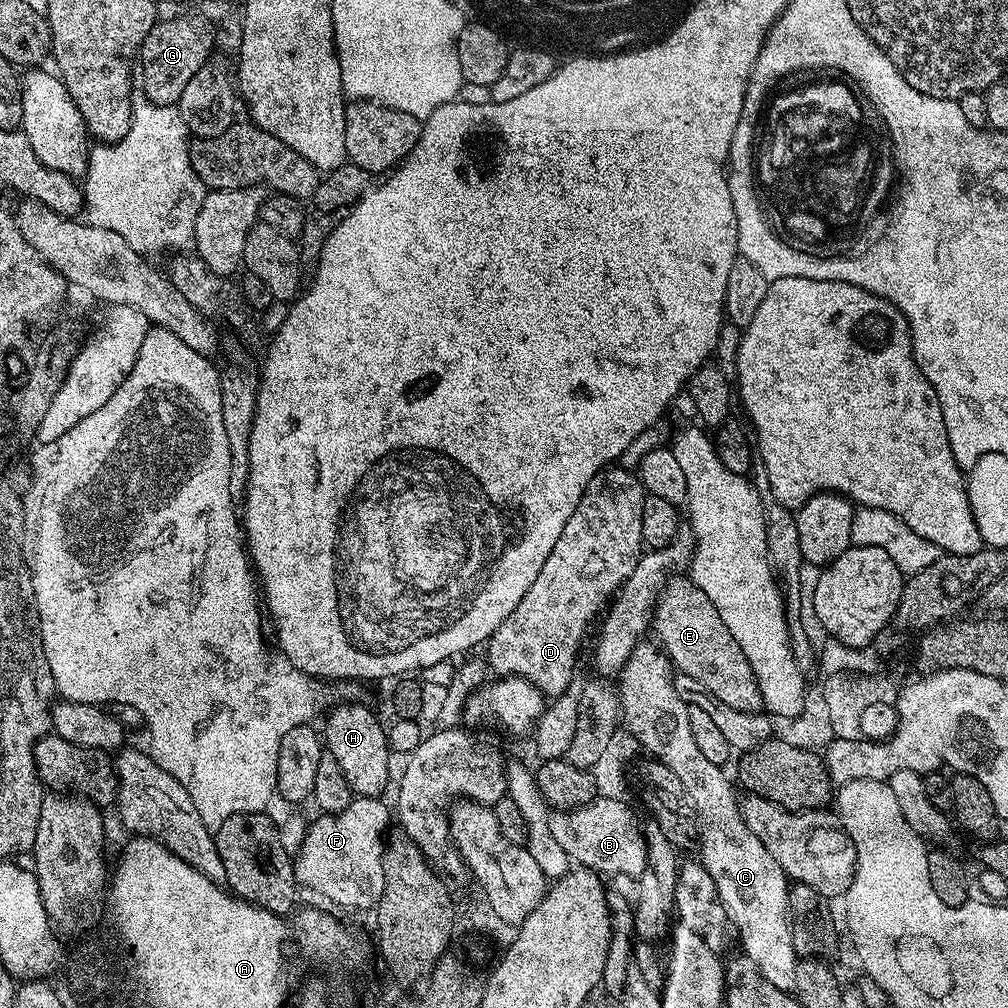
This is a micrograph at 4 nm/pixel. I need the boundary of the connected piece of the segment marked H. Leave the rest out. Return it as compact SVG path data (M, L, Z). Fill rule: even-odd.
M364 702L337 703L327 716L328 721L322 727L322 740L326 751L334 754L338 766L342 766L342 774L346 774L346 782L352 793L356 796L383 797L383 792L388 788L388 775L392 772L394 759L385 725L380 725L379 718Z

